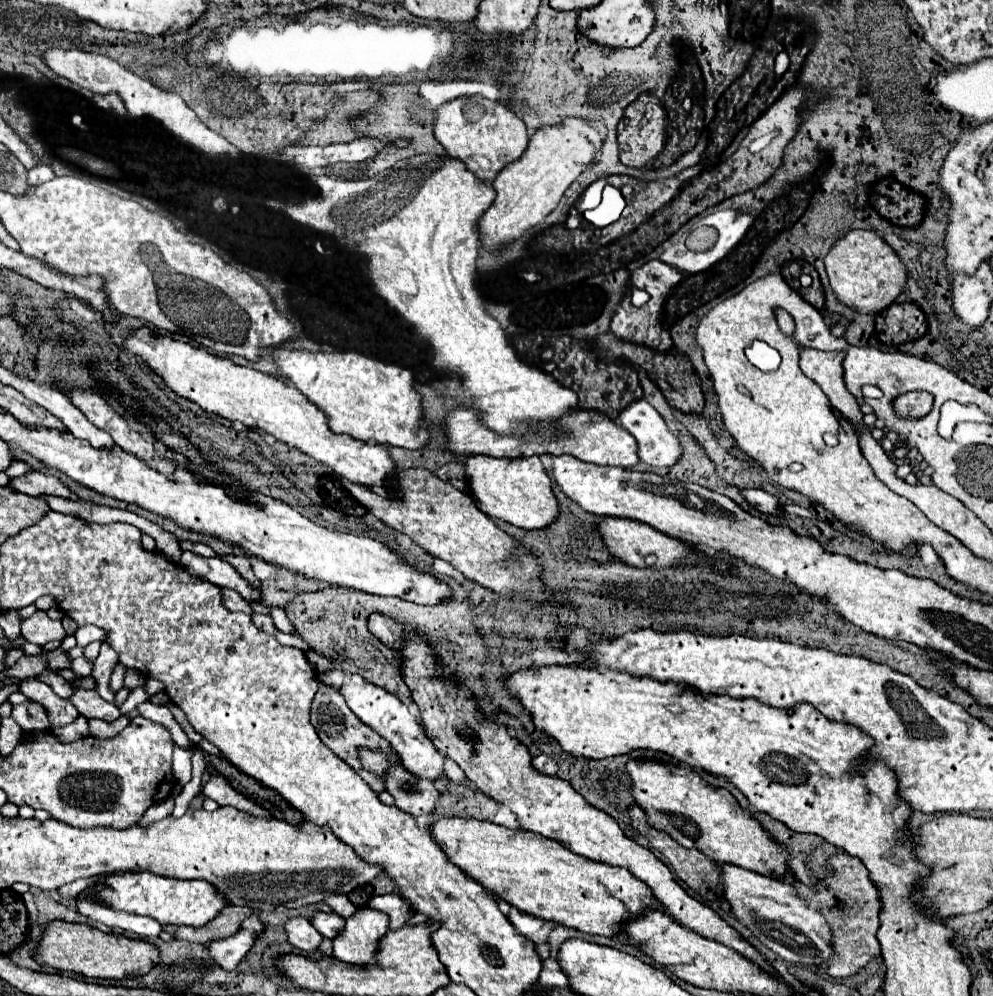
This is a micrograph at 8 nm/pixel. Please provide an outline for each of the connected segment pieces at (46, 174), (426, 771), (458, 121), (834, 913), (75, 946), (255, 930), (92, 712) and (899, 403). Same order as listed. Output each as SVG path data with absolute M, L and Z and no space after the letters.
M40 164L38 168L32 168L32 170L28 170L28 182L32 184L32 186L38 186L38 184L44 184L46 180L52 180L56 174L52 172L52 168L50 166L46 166L46 164Z
M348 674L344 686L340 688L340 694L344 696L348 708L372 730L376 730L382 738L386 738L390 742L390 746L398 752L400 762L404 764L404 768L420 778L426 780L444 780L444 756L434 748L432 740L424 734L422 726L416 722L416 718L410 714L408 706L404 706L394 694L382 690L380 686L374 686L370 682L366 682L362 676L358 674Z
M462 96L442 104L434 122L434 136L450 156L462 160L470 172L486 182L492 182L506 164L518 160L528 146L526 124L506 104L482 96Z
M840 850L828 858L828 868L834 874L830 874L826 882L820 882L818 890L810 890L808 896L804 896L804 902L820 910L832 928L834 960L820 964L820 968L832 978L844 978L856 974L870 962L870 958L876 958L880 954L880 944L876 938L876 930L880 926L880 898L876 886L868 878L864 864L858 858L848 856L844 850Z
M50 922L44 930L44 936L36 950L36 960L48 964L58 970L70 970L88 978L106 978L106 980L122 980L122 978L138 978L148 974L154 964L160 960L158 948L146 940L132 940L126 936L114 936L100 932L98 928L86 924L70 924L70 922Z
M258 916L244 918L240 924L240 930L234 936L216 940L208 946L212 960L228 972L234 970L240 964L240 960L246 958L246 954L250 952L250 948L254 946L262 930L264 930L264 924L258 920Z
M76 690L70 702L76 704L80 714L86 718L100 718L100 720L112 722L120 716L118 706L112 706L106 700L102 700L96 690Z
M916 392L916 394L902 394L894 400L894 408L898 414L906 418L922 418L932 410L932 394L930 392Z

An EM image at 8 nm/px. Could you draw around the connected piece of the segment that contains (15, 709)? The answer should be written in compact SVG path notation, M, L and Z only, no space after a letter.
M24 702L18 706L12 706L12 718L24 732L36 732L36 730L48 730L50 720L46 714L46 708L38 702Z

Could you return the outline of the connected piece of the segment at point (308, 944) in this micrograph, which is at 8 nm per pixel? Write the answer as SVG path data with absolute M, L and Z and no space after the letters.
M292 918L286 924L286 934L288 934L288 942L296 948L300 948L302 952L306 952L308 956L314 954L320 944L322 944L322 936L318 934L318 930L312 926L310 920L306 918Z

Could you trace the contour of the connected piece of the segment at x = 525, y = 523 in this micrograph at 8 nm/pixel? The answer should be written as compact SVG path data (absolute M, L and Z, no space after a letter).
M470 456L466 460L466 476L478 508L490 518L504 520L524 530L548 528L558 518L558 500L552 492L552 480L544 472L544 466L538 456L530 458Z

